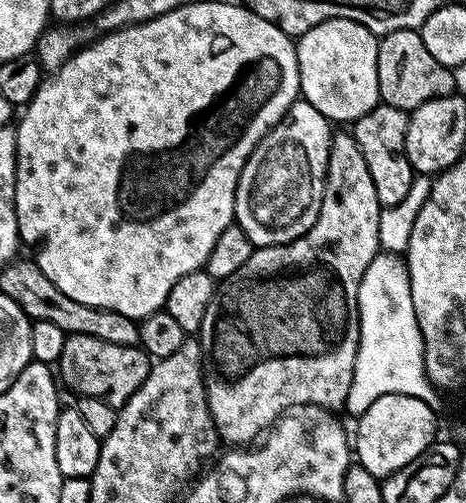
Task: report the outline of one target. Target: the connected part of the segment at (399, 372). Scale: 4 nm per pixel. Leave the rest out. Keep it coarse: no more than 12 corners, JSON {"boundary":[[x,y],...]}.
{"boundary":[[405,256],[360,279],[345,412],[380,395],[434,405]]}

